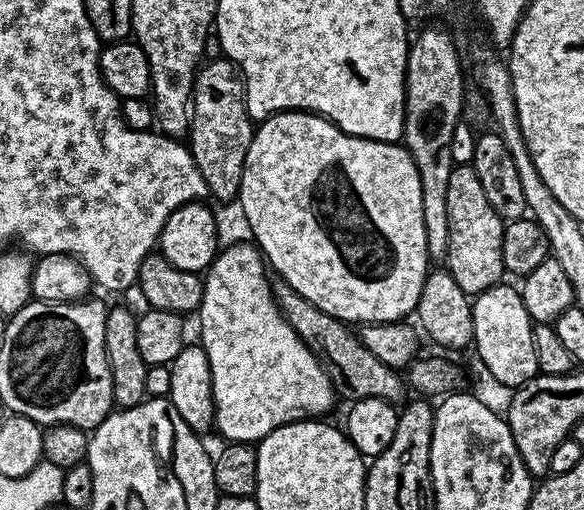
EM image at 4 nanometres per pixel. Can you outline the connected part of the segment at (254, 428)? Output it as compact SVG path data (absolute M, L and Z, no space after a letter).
M248 243L229 244L226 248L224 245L218 251L217 256L213 259L213 263L209 265L203 276L205 289L203 290L203 298L201 299L201 307L199 309L199 317L201 316L201 337L199 337L199 343L205 349L209 365L211 366L215 428L216 431L221 431L226 436L224 439L229 442L260 442L267 434L271 434L271 430L275 430L284 424L306 418L324 417L324 412L331 411L333 400L335 401L333 383L329 381L326 365L317 359L317 355L303 342L303 338L299 338L299 334L295 334L295 330L291 330L287 318L283 318L283 314L277 305L277 300L273 297L273 285L270 273L267 271L267 261L262 256L261 250L257 247L256 243Z

